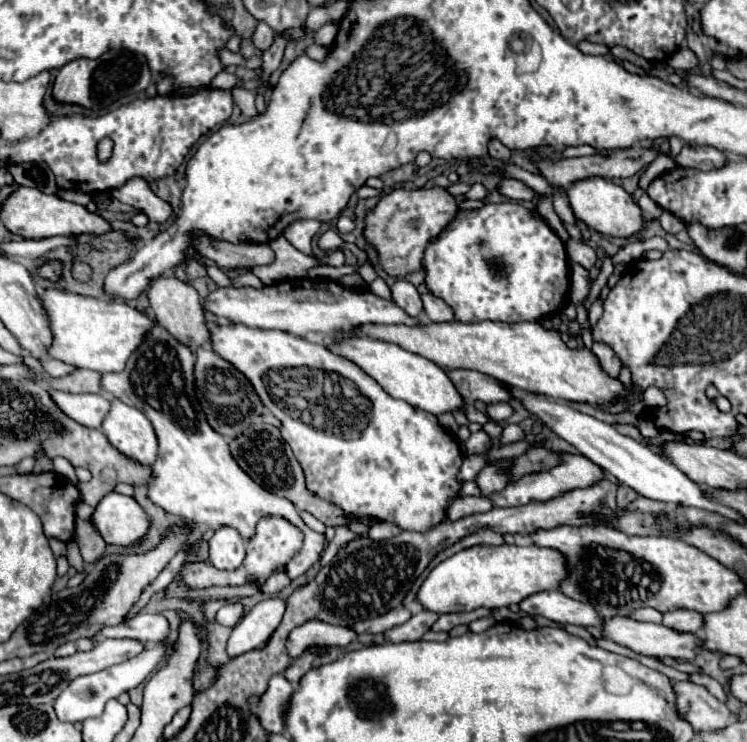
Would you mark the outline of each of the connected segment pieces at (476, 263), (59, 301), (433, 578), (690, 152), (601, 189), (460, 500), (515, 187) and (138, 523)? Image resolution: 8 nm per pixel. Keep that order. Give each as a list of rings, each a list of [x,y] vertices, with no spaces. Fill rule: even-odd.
[[[488,203],[480,209],[458,211],[456,217],[444,227],[436,241],[428,243],[424,253],[426,287],[432,295],[440,297],[452,311],[454,321],[538,321],[544,315],[556,315],[568,303],[570,291],[570,263],[562,239],[540,217],[534,217],[520,203]]]
[[[44,289],[38,293],[44,313],[50,321],[52,345],[48,355],[78,369],[92,369],[98,373],[122,371],[130,353],[140,345],[144,333],[152,327],[150,317],[122,301],[108,297],[88,297],[64,289]]]
[[[474,545],[472,549],[462,549],[438,563],[428,573],[416,599],[426,611],[434,611],[438,615],[464,609],[474,611],[478,607],[508,607],[512,603],[520,603],[532,593],[558,589],[562,577],[566,577],[566,565],[562,553],[556,553],[556,549],[536,545]]]
[[[684,145],[682,151],[672,157],[676,165],[684,165],[684,167],[696,167],[696,169],[718,169],[724,165],[726,157],[722,151],[714,149],[714,147],[706,147],[706,145]]]
[[[588,177],[588,179],[574,181],[568,187],[568,191],[564,191],[564,195],[568,197],[568,203],[576,219],[606,237],[632,237],[644,229],[640,207],[634,203],[632,195],[628,195],[620,185],[614,185],[610,179]]]
[[[460,495],[448,507],[448,519],[456,521],[456,519],[462,519],[462,517],[468,517],[468,515],[486,513],[492,507],[494,505],[492,505],[490,497],[466,497],[466,495]]]
[[[502,179],[498,183],[498,191],[500,191],[500,195],[514,199],[514,201],[530,201],[534,197],[534,191],[518,179]]]
[[[114,491],[98,501],[90,521],[102,539],[112,545],[136,543],[150,525],[146,511],[132,497]]]

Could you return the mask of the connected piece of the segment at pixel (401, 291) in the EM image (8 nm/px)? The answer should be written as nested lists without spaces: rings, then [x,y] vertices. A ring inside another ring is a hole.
[[[398,279],[390,285],[390,293],[392,293],[392,301],[404,309],[408,315],[412,317],[418,317],[422,315],[422,301],[420,301],[420,295],[416,291],[416,287],[410,283],[410,281],[404,281],[404,279]]]

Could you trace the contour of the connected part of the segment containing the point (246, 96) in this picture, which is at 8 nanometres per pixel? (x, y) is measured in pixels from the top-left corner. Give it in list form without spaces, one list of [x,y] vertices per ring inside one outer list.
[[[234,87],[232,89],[232,99],[234,103],[242,109],[242,113],[246,117],[254,117],[256,115],[256,107],[254,107],[254,93],[246,87]]]

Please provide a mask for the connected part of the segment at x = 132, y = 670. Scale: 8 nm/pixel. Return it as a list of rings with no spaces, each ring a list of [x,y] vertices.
[[[154,643],[150,645],[144,653],[136,655],[130,661],[124,661],[120,665],[112,665],[104,671],[98,671],[94,675],[84,675],[74,679],[62,693],[60,697],[54,701],[54,709],[60,721],[70,721],[70,723],[78,723],[84,721],[88,717],[98,717],[104,711],[104,705],[108,699],[116,699],[122,693],[128,693],[130,689],[138,687],[140,683],[146,681],[146,677],[156,669],[156,665],[166,657],[166,643]]]

